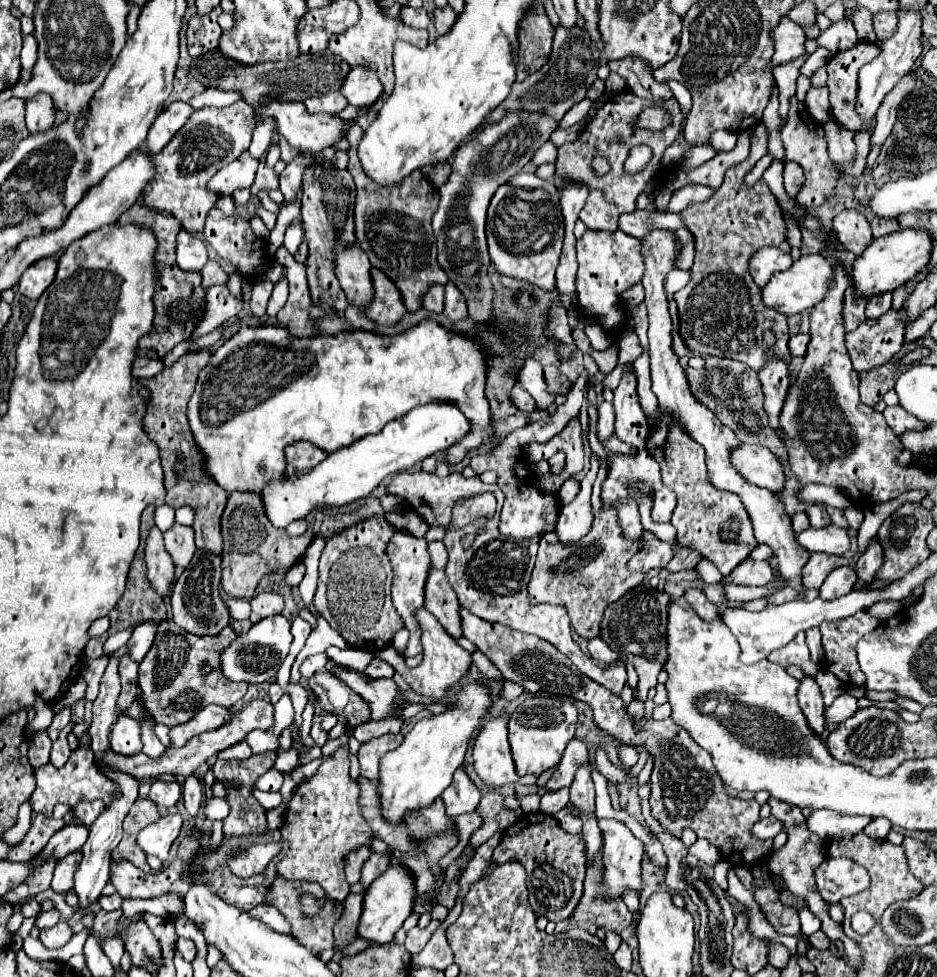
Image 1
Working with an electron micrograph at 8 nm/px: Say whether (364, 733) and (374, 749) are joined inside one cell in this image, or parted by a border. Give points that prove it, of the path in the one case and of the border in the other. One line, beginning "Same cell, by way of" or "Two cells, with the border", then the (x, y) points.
Two cells, with the border (361, 744), (369, 742), (369, 740), (381, 737), (385, 734), (398, 734), (400, 732)

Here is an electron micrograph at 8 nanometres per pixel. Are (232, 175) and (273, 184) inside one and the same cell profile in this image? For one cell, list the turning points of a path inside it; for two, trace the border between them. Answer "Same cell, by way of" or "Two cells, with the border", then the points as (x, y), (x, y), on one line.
Two cells, with the border (251, 189), (256, 178), (256, 173), (258, 170), (260, 159)

